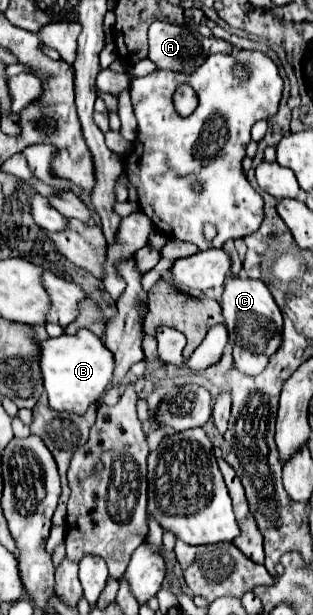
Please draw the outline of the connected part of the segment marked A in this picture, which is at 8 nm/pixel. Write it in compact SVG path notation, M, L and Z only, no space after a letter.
M154 21L150 25L148 43L148 58L156 63L158 69L172 69L172 71L184 71L184 73L190 73L192 69L202 65L208 53L232 53L232 45L228 41L220 41L216 37L202 37L194 31L182 29L166 21Z

